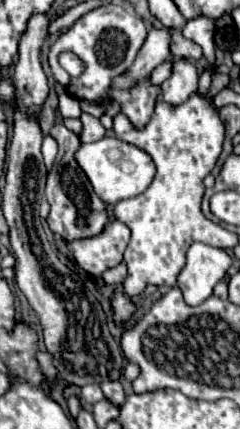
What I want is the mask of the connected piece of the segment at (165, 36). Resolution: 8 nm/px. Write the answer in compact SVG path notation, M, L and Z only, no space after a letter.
M149 26L145 44L141 46L133 66L129 68L129 74L121 74L121 78L117 78L117 86L129 86L129 82L147 78L155 66L159 66L163 60L167 60L171 56L169 42L171 42L169 28Z

